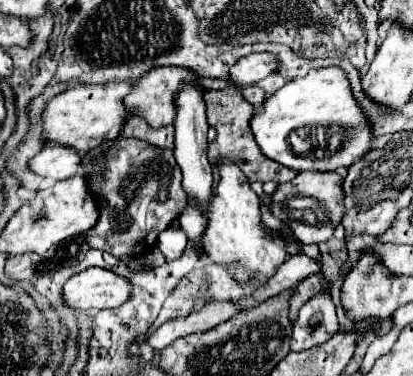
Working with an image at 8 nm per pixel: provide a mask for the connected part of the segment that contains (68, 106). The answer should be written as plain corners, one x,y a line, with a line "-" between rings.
127,80
121,84
77,86
61,92
45,106
43,138
49,142
71,146
77,152
87,152
89,148
97,148
97,144
103,144
105,140
115,140
117,136
121,136
121,128
125,126
125,120
129,120
129,116
133,114
123,104
123,98
129,94
131,86
133,82

